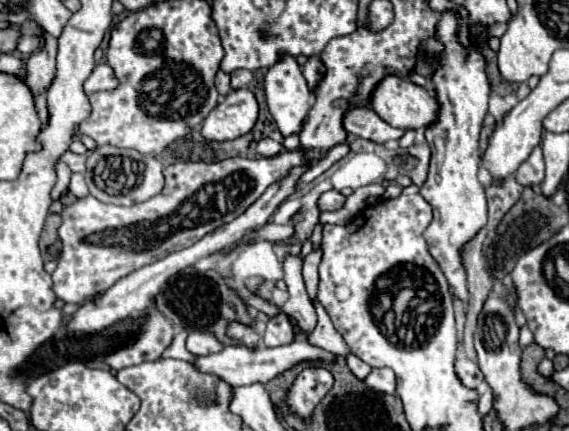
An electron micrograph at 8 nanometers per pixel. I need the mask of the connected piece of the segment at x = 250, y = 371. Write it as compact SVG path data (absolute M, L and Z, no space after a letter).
M298 337L294 339L290 345L282 345L276 349L264 347L262 343L256 347L244 347L244 345L236 345L236 347L224 347L222 353L214 353L214 355L206 355L206 357L198 357L196 365L198 369L202 369L204 373L214 373L218 377L222 377L224 381L230 381L230 385L238 387L238 385L250 385L250 383L268 383L270 379L274 379L276 375L288 371L290 367L298 365L298 363L306 363L306 361L326 361L326 363L334 363L336 355L328 353L320 347L312 347L306 337Z

